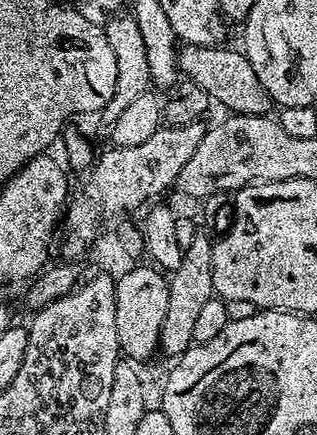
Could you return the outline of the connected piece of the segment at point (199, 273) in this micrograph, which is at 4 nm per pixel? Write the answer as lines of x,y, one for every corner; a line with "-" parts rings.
197,232
194,240
190,240
190,248
184,250
182,264
171,271
168,278
168,303
166,304
166,320
162,320
160,333
160,350
163,353
179,356
193,345
194,327
200,310
206,300
214,296
214,252
213,239
207,233

